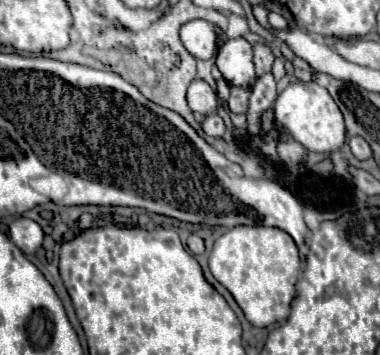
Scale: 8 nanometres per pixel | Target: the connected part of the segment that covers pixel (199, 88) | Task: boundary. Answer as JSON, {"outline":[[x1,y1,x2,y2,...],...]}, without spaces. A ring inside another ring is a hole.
{"outline":[[194,80,188,88,188,104,196,114,210,116,216,112,216,106,218,106,216,90,204,80]]}

